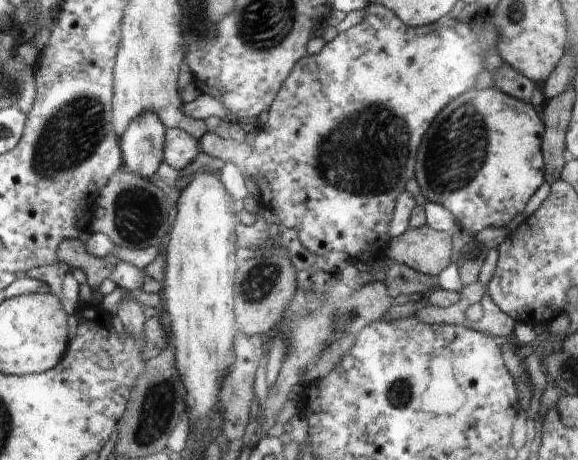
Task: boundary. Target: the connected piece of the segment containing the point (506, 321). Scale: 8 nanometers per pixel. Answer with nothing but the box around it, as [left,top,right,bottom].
[465,291,516,340]

